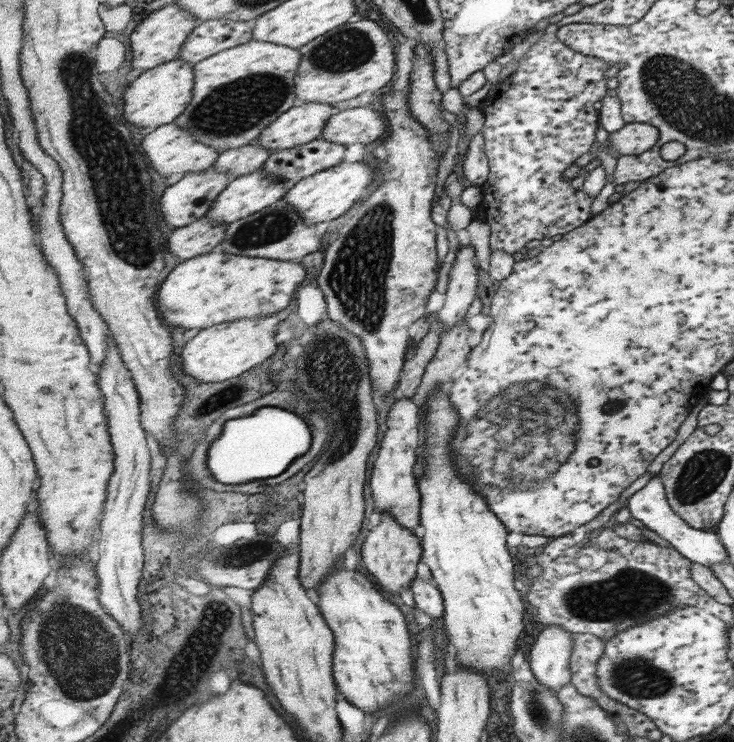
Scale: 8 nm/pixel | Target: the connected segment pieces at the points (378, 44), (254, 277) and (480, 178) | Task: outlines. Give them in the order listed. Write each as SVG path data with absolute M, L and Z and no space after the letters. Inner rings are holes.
M373 20L347 22L302 46L301 66L296 76L297 98L305 103L330 105L357 98L363 92L377 92L395 78L395 48L387 32Z
M214 250L209 254L203 254L177 264L165 279L159 297L161 313L165 315L165 321L174 327L187 329L207 329L217 324L224 324L240 320L241 318L264 318L281 312L289 306L289 302L296 298L297 290L308 282L307 268L298 260L279 260L271 258L252 258L251 256L236 256Z
M478 131L469 139L467 151L463 157L462 172L466 182L473 183L473 186L480 187L490 178L489 159L484 150L484 136Z

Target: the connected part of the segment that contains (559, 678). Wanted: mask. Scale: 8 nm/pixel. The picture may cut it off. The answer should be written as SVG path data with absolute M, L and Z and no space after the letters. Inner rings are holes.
M549 625L530 643L529 662L535 677L554 692L572 683L571 656L575 637L561 625Z

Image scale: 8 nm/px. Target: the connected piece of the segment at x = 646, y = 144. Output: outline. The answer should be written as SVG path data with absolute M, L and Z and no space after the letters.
M632 122L626 123L619 132L610 134L609 145L615 149L617 159L623 155L640 155L651 151L659 140L660 130L656 126L644 122Z

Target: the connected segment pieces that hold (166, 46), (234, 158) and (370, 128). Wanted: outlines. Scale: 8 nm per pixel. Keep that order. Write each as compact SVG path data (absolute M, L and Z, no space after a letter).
M173 3L153 11L136 26L130 35L133 70L143 74L145 71L154 69L166 62L179 59L185 40L200 23L200 20L195 17L195 13L183 9L180 4Z
M255 141L222 152L214 166L217 167L217 171L227 171L233 175L233 179L236 179L263 169L272 153L271 149Z
M361 105L334 114L328 122L328 125L325 126L322 137L324 139L329 139L329 141L345 144L347 146L357 144L357 142L366 145L369 144L369 142L379 140L379 138L387 132L387 126L388 120L384 112L373 110L370 106Z

